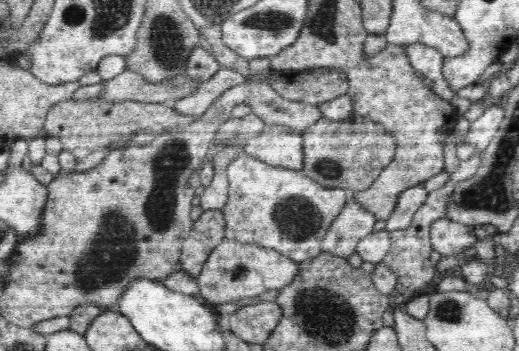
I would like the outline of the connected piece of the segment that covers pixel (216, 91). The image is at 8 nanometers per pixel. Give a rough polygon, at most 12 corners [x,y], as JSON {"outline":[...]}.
{"outline":[[221,68],[191,96],[170,103],[185,116],[201,116],[244,74]]}

